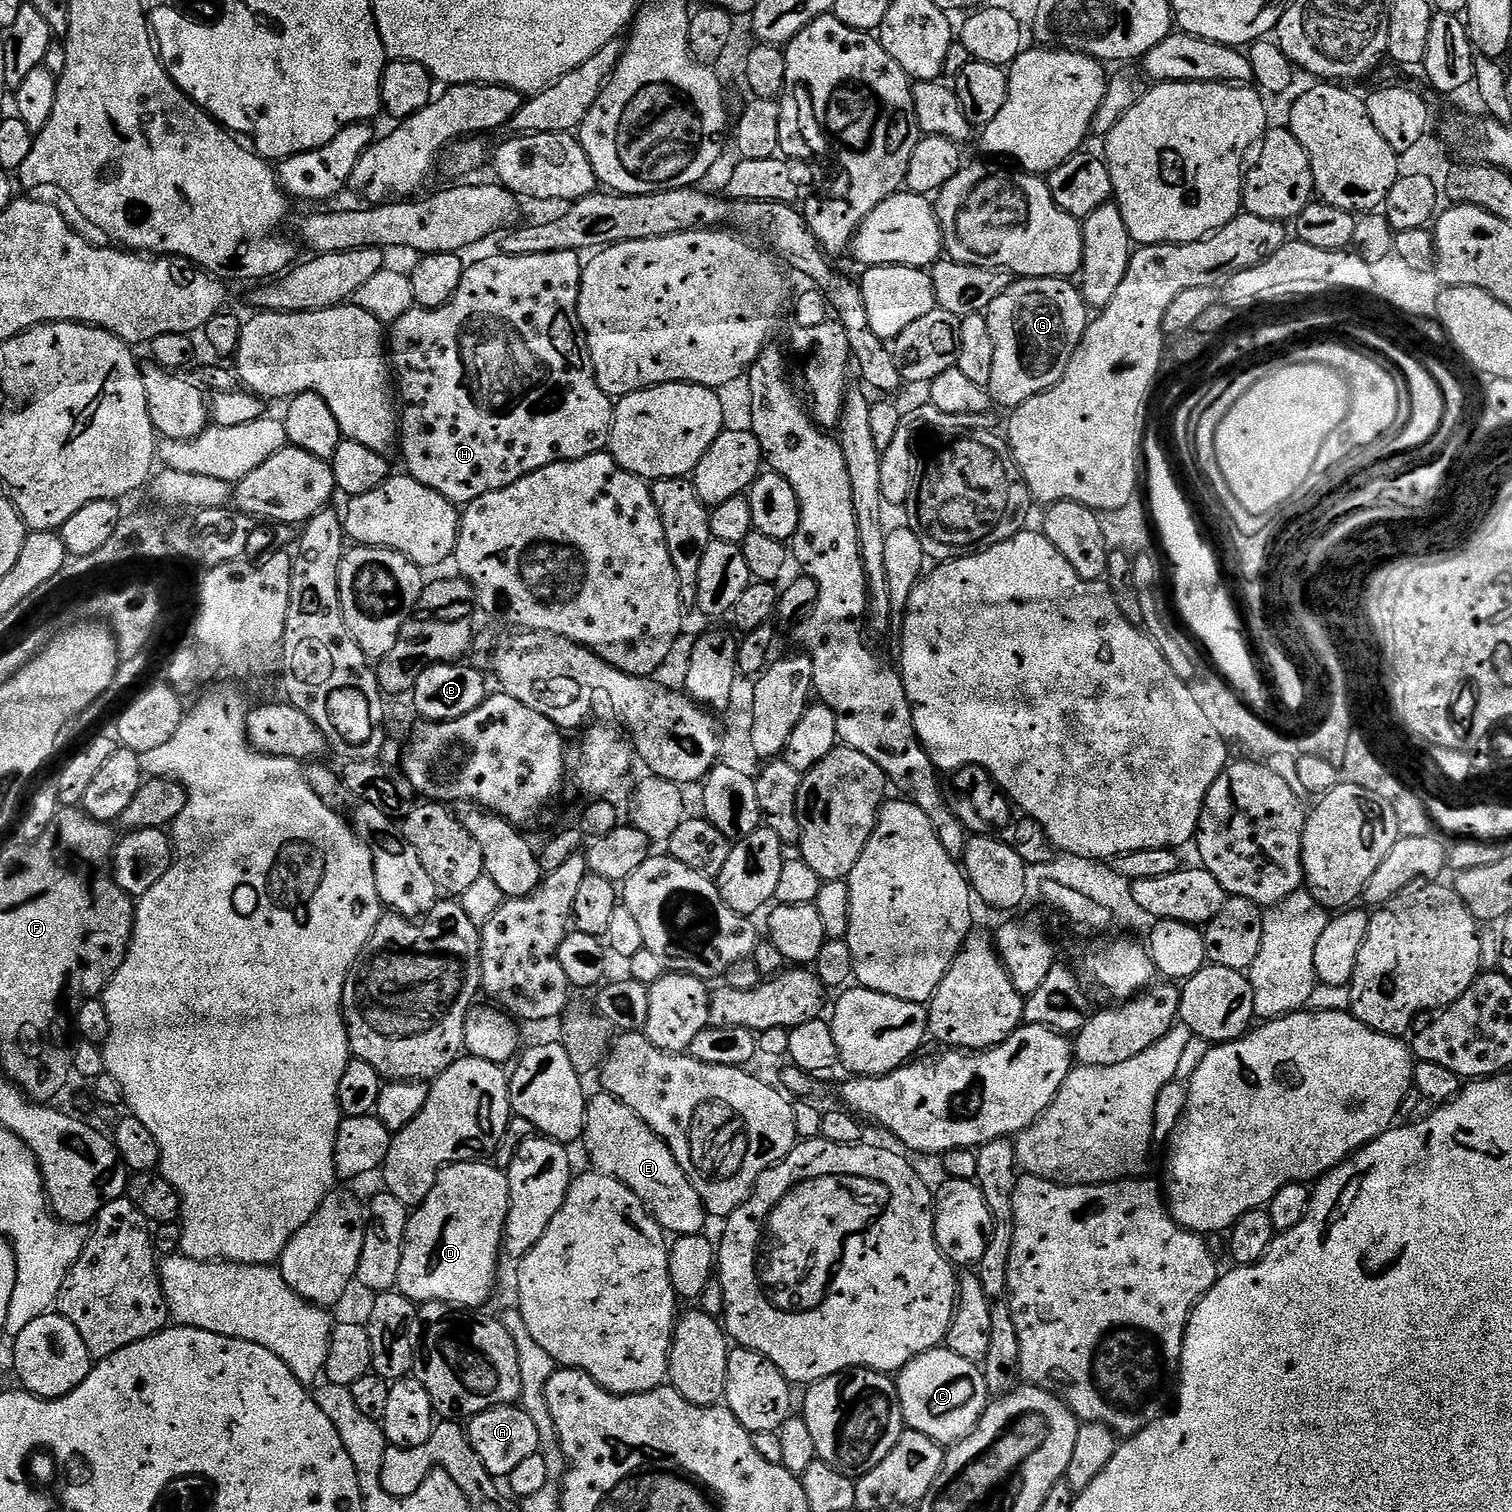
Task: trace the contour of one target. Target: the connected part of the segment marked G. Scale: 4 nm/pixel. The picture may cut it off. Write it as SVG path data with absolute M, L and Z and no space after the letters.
M1058 276L1017 279L1005 292L998 294L994 302L990 302L986 315L990 338L994 338L994 374L990 374L987 389L992 393L993 405L1000 407L1001 404L1005 410L1017 408L1062 379L1090 323L1090 309L1084 303L1079 287L1071 279Z

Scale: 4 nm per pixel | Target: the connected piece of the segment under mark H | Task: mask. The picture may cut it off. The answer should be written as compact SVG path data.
M551 252L550 254L530 254L529 256L488 256L477 264L469 263L462 274L458 290L441 308L412 307L402 318L390 324L390 364L394 369L394 380L398 385L398 433L399 451L404 451L407 475L413 476L422 486L430 486L438 494L445 496L451 504L467 506L482 494L502 490L538 470L564 460L577 460L605 451L612 438L613 397L600 389L594 374L588 343L578 318L578 298L580 297L581 257L575 252Z

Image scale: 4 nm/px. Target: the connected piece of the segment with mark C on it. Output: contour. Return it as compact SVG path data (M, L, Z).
M947 1346L931 1348L929 1352L915 1356L905 1368L900 1369L894 1383L905 1425L913 1432L926 1434L926 1438L941 1446L951 1446L966 1438L966 1434L974 1430L974 1426L990 1403L990 1393L983 1371L973 1361L954 1354Z

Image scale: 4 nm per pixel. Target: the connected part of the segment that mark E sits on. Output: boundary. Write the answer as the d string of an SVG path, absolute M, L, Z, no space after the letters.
M599 1095L588 1100L588 1113L584 1116L582 1145L592 1159L591 1167L603 1176L613 1176L628 1187L644 1203L648 1213L659 1222L665 1233L701 1235L705 1231L704 1223L709 1223L710 1217L698 1198L698 1190L694 1190L666 1142L655 1136L646 1122L634 1114L634 1110L610 1095Z

